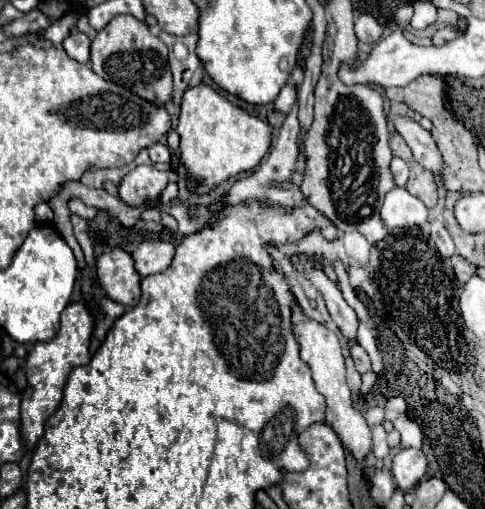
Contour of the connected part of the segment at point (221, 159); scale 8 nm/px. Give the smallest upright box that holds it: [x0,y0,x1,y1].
[175,83,271,195]

